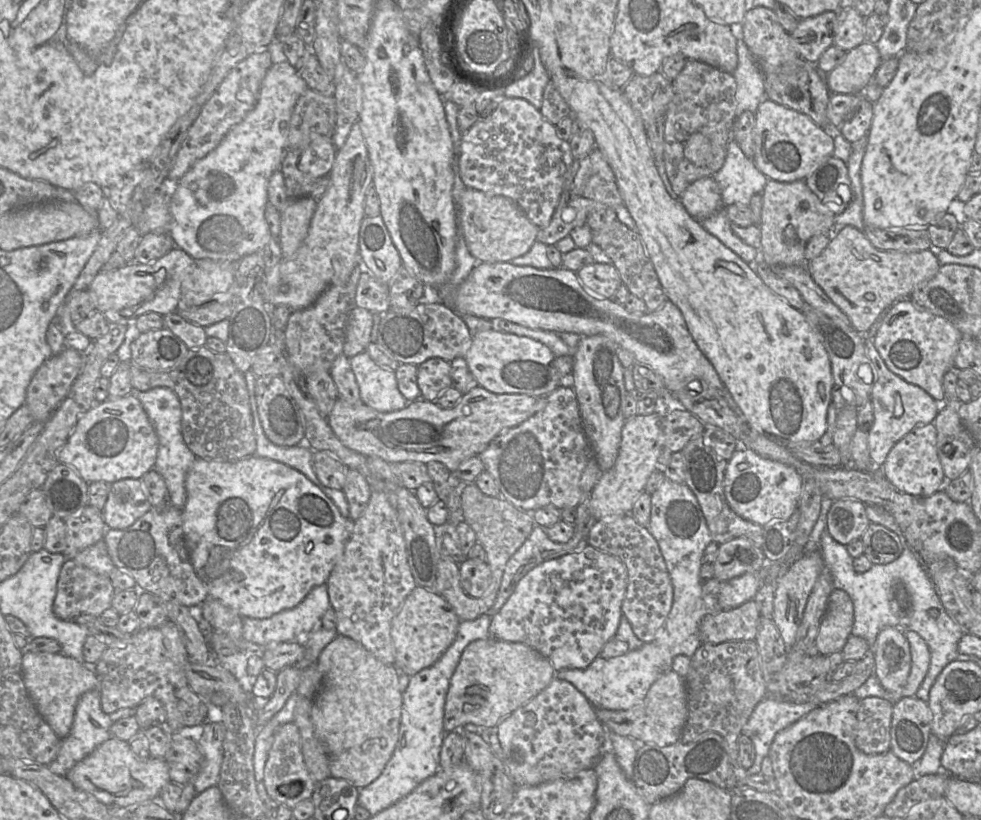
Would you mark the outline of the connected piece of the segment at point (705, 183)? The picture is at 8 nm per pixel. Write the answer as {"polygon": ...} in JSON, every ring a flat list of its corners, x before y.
{"polygon":[[713,176,698,179,690,184,679,200,687,212,699,222,725,206,721,189]]}

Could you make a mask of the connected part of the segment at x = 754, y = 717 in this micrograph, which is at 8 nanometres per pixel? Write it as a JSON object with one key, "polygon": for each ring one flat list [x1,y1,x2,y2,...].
{"polygon":[[767,698,754,708,741,735,751,739,755,748,753,765,746,769,746,775,761,773,761,764,768,753,778,732,800,720,813,709,812,703,796,704]]}

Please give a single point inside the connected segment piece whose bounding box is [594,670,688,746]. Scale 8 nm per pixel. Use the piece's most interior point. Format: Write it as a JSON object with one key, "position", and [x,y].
{"position":[660,718]}

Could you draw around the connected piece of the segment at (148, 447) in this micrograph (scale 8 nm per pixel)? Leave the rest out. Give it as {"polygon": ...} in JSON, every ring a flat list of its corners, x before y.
{"polygon":[[133,395,116,400,106,399,92,407,80,420,59,454,59,462,73,468,88,483,112,484,121,479,140,479,154,468,158,437,140,401]]}

